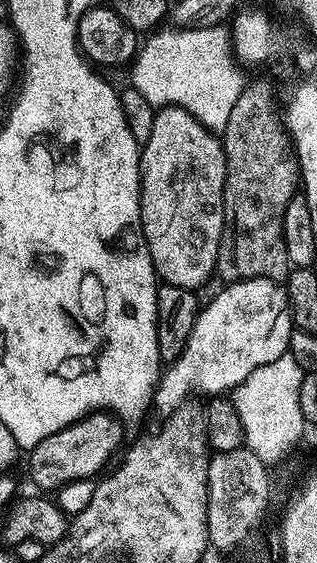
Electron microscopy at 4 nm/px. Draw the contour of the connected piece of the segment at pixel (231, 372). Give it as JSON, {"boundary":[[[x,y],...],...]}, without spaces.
{"boundary":[[[242,279],[239,283],[230,283],[221,288],[209,303],[205,302],[201,306],[186,349],[161,374],[160,384],[156,386],[157,404],[169,403],[169,408],[174,409],[185,402],[186,393],[194,387],[205,391],[208,397],[223,396],[246,381],[246,377],[250,377],[258,365],[270,365],[270,361],[278,361],[280,356],[287,354],[289,338],[293,332],[287,313],[287,288],[274,279]]]}

